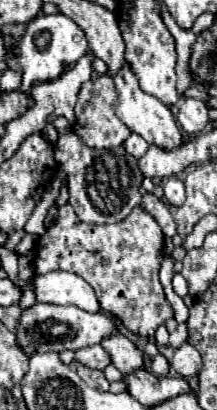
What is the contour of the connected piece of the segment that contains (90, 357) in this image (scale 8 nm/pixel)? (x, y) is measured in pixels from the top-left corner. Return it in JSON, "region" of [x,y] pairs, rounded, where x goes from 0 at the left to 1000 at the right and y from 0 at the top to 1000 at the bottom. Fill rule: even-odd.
{"region":[[[442,839],[433,849],[378,849],[378,854],[359,854],[350,859],[350,878],[396,888],[406,898],[479,902],[507,888],[507,863],[461,839]]]}

